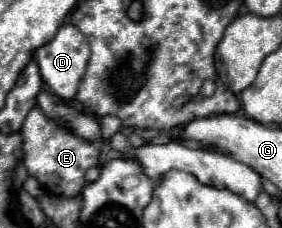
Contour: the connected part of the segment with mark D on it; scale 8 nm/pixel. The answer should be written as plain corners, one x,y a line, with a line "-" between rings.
62,25
56,33
56,37
40,47
36,53
36,63
40,67
40,75
44,79
44,83
48,85
48,89
60,97
60,99
74,99
76,91
78,91
78,83
80,83
80,77
84,75
86,71
86,65
88,65
88,59
90,59
90,45
88,45
88,39
86,35
82,35
82,31
78,31
74,25

